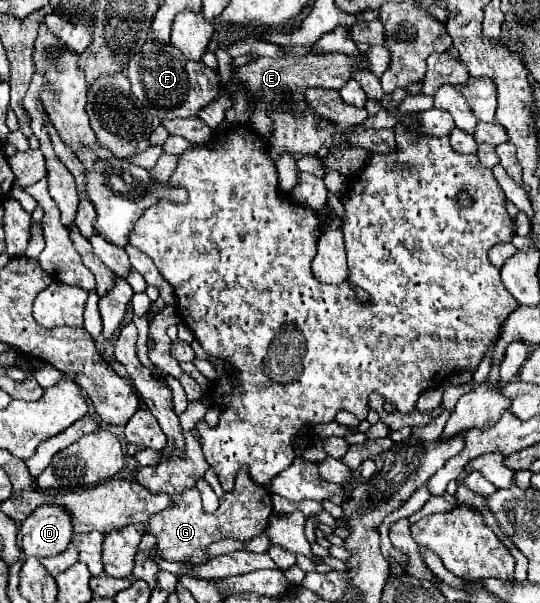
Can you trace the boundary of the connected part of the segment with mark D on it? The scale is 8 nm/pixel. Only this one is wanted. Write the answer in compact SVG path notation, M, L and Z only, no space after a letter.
M39 506L21 526L25 556L47 558L67 550L73 540L73 520L65 506Z

